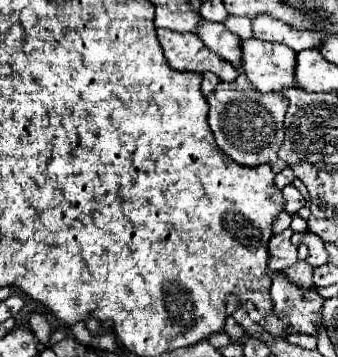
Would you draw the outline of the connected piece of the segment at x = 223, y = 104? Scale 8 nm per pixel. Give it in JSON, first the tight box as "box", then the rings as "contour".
{"box":[210,73,288,173],"contour":[[[244,73],[236,77],[236,81],[222,81],[210,93],[210,129],[214,133],[214,139],[218,147],[230,155],[240,165],[256,167],[260,163],[272,165],[274,173],[278,173],[284,167],[284,161],[278,157],[278,149],[284,141],[284,113],[288,107],[288,99],[282,93],[260,93],[248,85],[248,79]]]}

